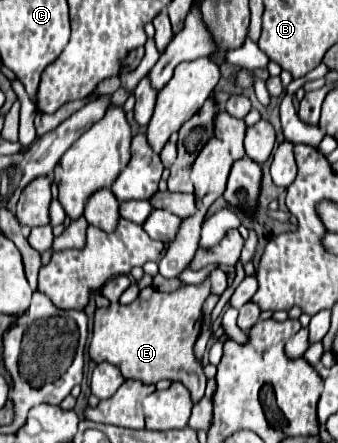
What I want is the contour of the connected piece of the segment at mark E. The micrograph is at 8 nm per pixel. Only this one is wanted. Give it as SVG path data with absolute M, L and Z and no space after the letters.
M209 280L203 282L201 286L183 286L169 294L159 292L153 286L145 286L145 288L141 288L135 302L131 302L127 306L121 306L119 302L111 302L107 308L97 308L93 314L93 332L89 338L91 362L95 362L95 364L109 362L109 364L117 366L125 380L157 384L159 380L167 378L167 380L183 382L189 388L193 400L199 402L205 394L205 374L203 374L201 362L195 360L193 344L201 332L201 318L203 318L201 308L203 308L203 302L207 296L209 296Z

